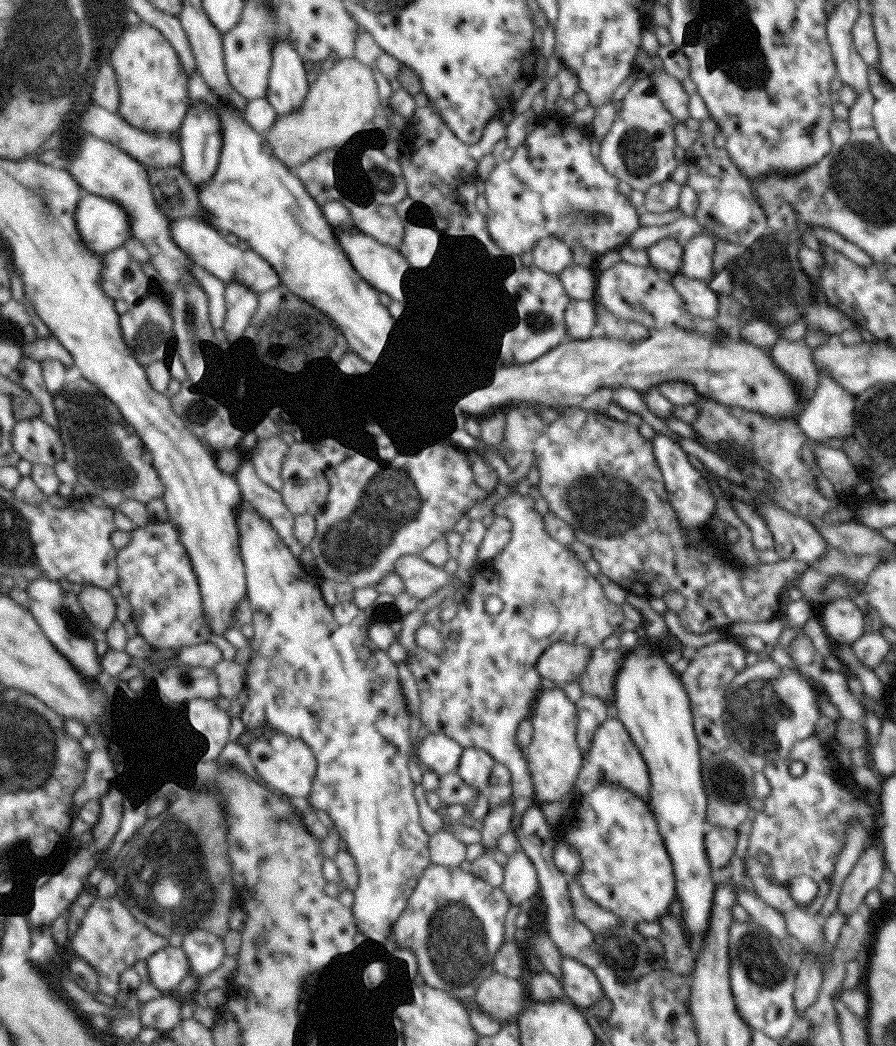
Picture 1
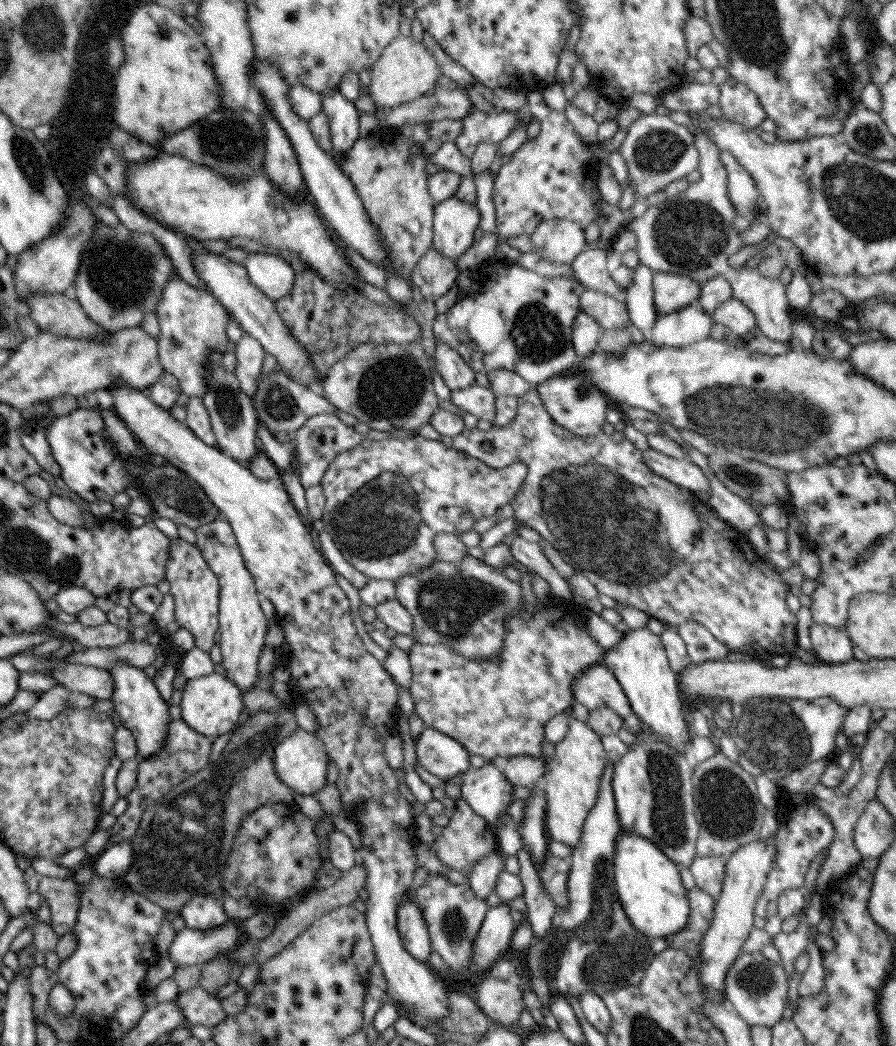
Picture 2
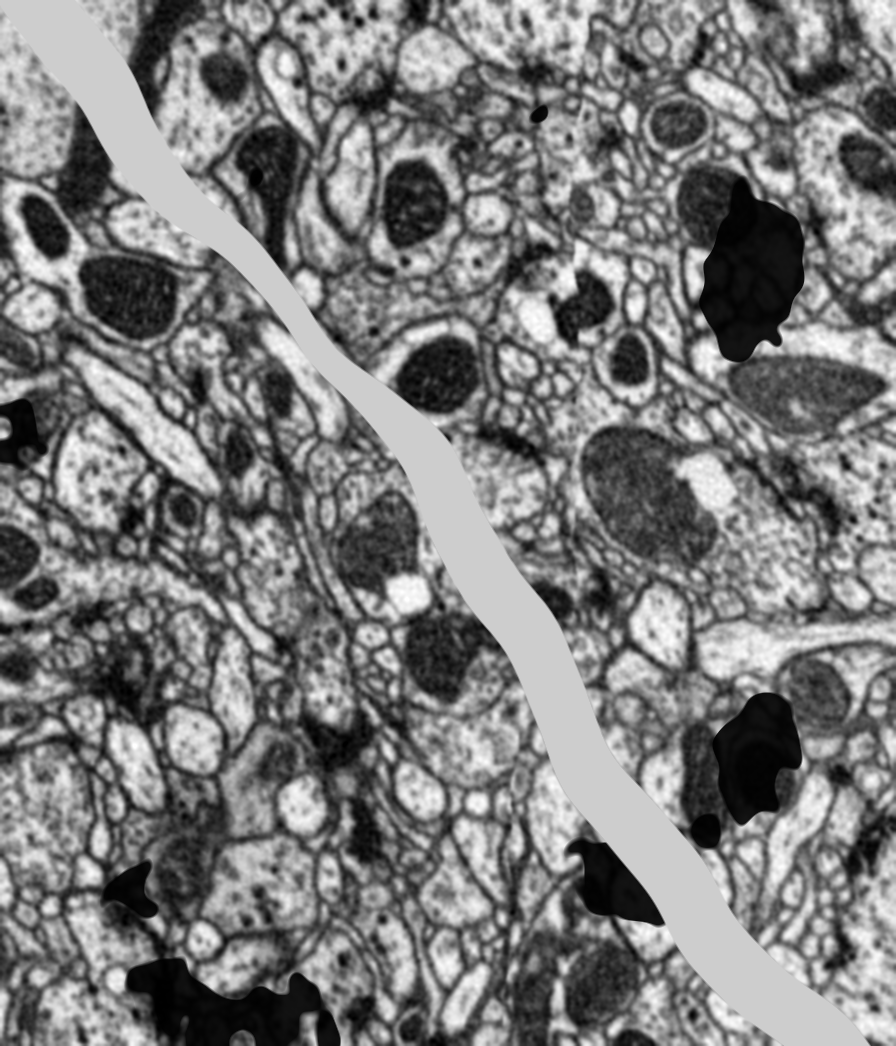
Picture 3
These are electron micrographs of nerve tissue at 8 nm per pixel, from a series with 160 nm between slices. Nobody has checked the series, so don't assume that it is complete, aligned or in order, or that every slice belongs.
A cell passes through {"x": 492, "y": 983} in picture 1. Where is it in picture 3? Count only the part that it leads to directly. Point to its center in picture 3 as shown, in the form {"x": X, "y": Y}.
{"x": 489, "y": 1044}

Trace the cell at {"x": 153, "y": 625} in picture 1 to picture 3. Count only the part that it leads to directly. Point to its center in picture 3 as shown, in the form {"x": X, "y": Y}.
{"x": 191, "y": 630}

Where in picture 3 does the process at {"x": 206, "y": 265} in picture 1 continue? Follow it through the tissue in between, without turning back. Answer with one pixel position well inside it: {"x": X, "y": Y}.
{"x": 308, "y": 289}

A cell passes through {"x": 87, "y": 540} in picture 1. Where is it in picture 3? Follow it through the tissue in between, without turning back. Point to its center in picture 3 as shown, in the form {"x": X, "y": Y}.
{"x": 1, "y": 543}

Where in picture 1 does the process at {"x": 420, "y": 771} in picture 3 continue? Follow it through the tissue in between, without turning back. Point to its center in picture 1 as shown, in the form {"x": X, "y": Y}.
{"x": 441, "y": 754}

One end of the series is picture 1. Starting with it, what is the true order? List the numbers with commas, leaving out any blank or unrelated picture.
1, 2, 3

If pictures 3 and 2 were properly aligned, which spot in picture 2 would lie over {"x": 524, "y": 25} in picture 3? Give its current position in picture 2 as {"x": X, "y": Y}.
{"x": 510, "y": 28}

